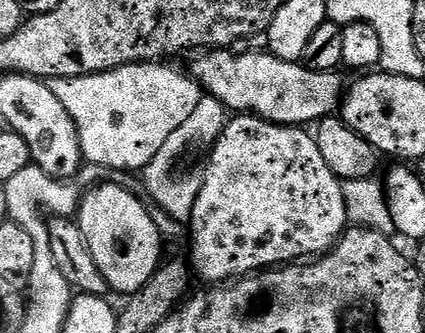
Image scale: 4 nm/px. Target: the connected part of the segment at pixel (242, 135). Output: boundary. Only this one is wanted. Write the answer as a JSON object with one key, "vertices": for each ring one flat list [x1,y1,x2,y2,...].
{"vertices":[[240,112,227,119,224,130,211,143,210,148,212,148,212,155,208,158,208,167,205,168,204,172,202,171,201,190,194,202,190,219,190,238,192,234,190,266,195,277,197,274,198,277,205,278,203,280,205,283,215,284,235,280,242,274,251,274,273,266,292,264,305,256,322,256,335,246,337,238,344,233,349,225,350,221,347,216,346,202,343,200,341,179,336,177,330,168,330,164,326,164,326,160,322,160,322,152,318,152,315,137,307,129,299,126,279,126,276,122,267,122,265,118,258,118,254,114]]}

